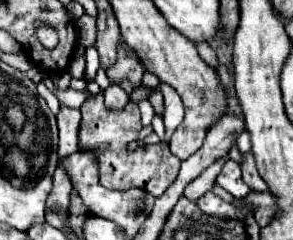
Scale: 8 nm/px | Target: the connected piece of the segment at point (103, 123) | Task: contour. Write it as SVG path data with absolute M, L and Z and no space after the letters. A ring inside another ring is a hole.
M99 93L87 99L80 107L82 123L80 123L80 145L86 151L94 151L98 157L100 167L100 181L108 189L128 189L128 187L142 187L154 197L160 197L176 179L180 169L180 159L172 161L156 161L156 157L146 157L144 153L128 153L126 145L138 139L142 125L140 125L140 109L138 103L128 103L122 111L106 111L104 109L103 94Z

